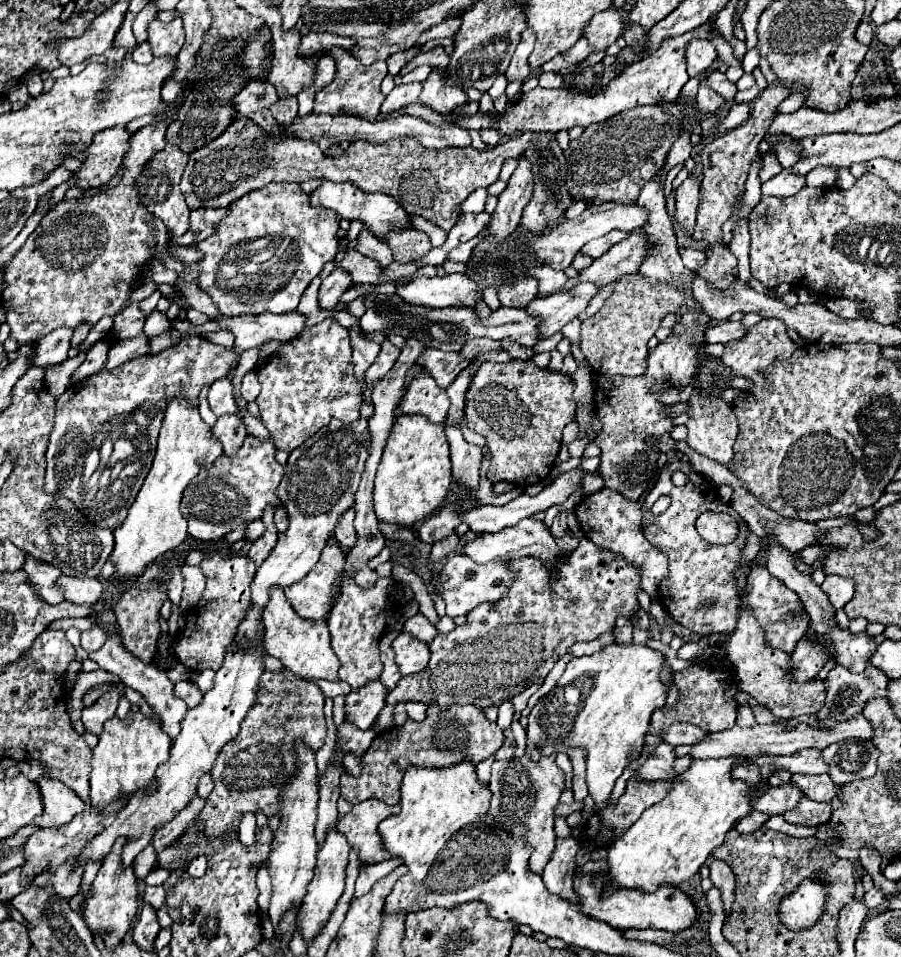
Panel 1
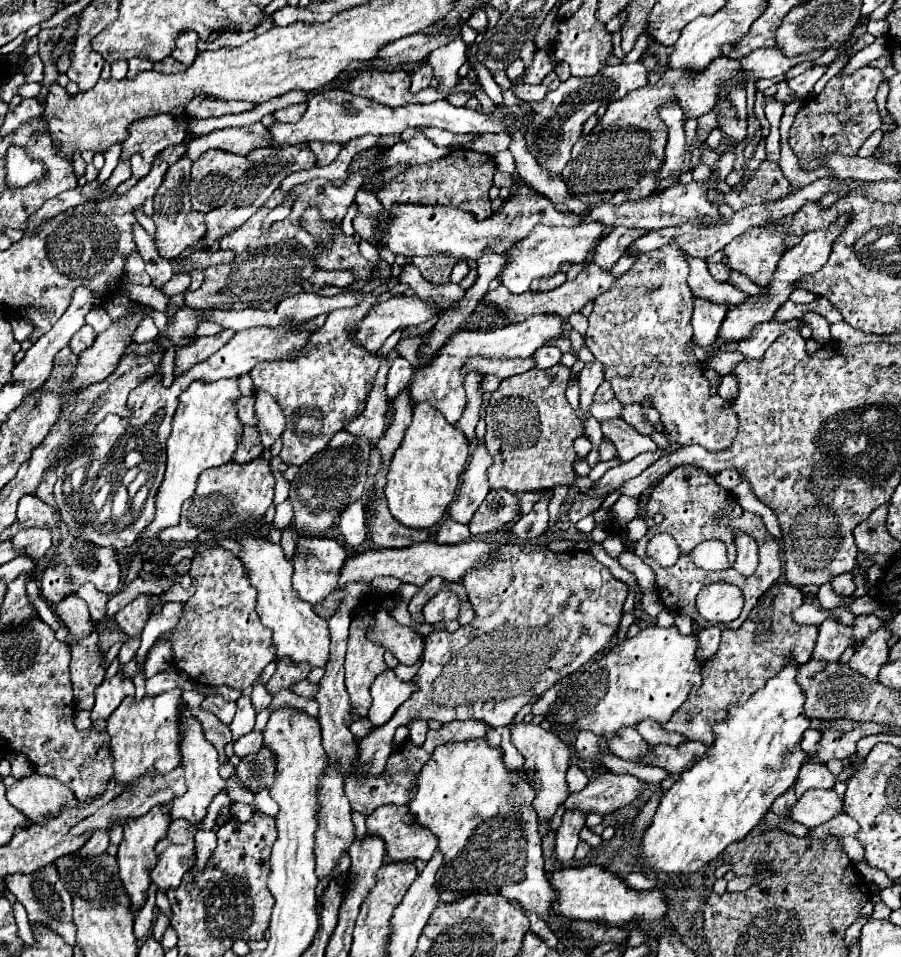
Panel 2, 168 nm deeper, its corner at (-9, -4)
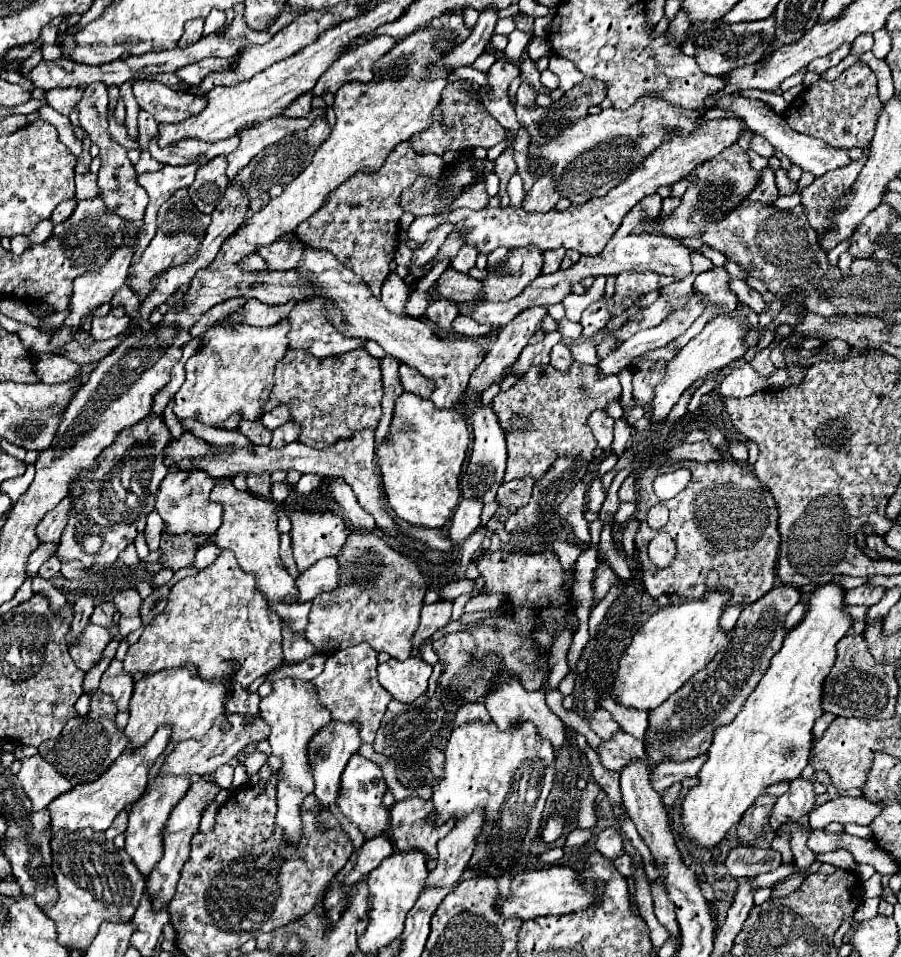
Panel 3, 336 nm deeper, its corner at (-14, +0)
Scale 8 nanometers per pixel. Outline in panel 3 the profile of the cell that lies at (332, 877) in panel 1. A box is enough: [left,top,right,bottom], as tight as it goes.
[307,719,363,807]

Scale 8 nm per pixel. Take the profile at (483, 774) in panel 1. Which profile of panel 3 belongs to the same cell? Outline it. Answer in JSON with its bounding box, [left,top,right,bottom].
[453,703,491,727]

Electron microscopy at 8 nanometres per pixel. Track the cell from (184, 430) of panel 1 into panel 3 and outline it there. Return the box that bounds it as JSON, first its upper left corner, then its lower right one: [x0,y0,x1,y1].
[175,309,289,425]

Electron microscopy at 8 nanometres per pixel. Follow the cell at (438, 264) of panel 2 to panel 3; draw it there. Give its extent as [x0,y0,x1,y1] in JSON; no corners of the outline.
[425,301,459,335]

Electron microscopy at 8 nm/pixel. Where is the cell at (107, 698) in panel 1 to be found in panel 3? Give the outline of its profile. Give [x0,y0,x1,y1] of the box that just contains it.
[101,659,133,711]

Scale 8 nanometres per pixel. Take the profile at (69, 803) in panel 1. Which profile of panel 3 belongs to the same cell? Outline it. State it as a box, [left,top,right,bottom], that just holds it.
[17,755,73,811]

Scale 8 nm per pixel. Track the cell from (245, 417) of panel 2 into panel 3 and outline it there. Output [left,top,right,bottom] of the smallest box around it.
[261,405,293,429]

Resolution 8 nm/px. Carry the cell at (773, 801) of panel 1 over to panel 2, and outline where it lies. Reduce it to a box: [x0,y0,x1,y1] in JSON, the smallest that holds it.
[790,789,842,827]

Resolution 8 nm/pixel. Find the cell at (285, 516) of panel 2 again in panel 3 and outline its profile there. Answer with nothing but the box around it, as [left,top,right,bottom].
[295,475,323,495]

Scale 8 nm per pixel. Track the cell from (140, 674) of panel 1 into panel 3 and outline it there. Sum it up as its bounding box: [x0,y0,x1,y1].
[145,779,221,911]

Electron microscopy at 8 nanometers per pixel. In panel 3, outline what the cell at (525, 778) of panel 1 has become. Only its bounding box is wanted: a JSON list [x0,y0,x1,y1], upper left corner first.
[483,671,565,749]

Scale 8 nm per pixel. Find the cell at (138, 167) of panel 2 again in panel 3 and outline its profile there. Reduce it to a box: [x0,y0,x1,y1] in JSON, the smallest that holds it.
[139,111,159,151]

